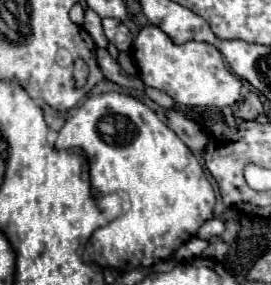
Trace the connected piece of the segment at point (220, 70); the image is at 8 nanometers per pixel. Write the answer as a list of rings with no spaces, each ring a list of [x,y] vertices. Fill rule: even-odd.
[[[147,25],[139,31],[135,43],[133,43],[133,57],[141,69],[141,79],[147,87],[155,87],[159,91],[169,93],[177,103],[185,105],[185,107],[217,107],[217,109],[225,109],[231,107],[235,101],[239,101],[241,97],[241,79],[237,75],[231,73],[229,65],[225,63],[225,57],[219,53],[217,47],[209,45],[209,43],[199,43],[199,41],[187,41],[187,43],[173,43],[171,37],[161,31],[155,25]]]

